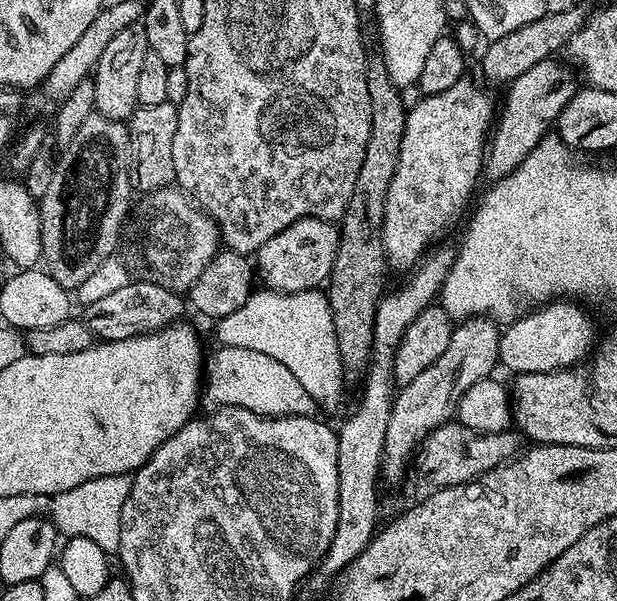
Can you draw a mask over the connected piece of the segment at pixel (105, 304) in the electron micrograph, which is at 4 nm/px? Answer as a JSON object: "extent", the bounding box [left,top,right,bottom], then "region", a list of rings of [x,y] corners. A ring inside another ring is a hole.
{"extent":[82,280,186,342],"region":[[[130,280],[126,288],[118,288],[118,292],[104,297],[103,300],[94,300],[94,304],[83,307],[82,321],[93,339],[113,342],[136,338],[139,334],[149,334],[171,325],[183,315],[180,313],[183,312],[184,306],[186,308],[185,299],[177,291],[167,290],[158,284]]]}

